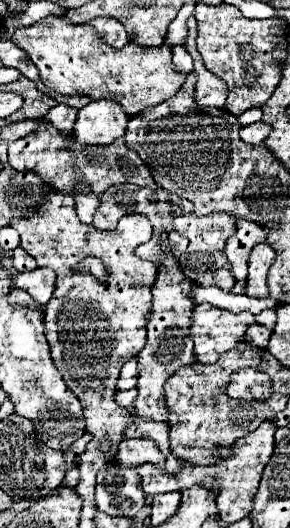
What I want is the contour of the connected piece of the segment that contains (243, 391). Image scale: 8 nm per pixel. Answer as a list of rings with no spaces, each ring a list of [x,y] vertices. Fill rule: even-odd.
[[[245,368],[231,377],[227,395],[231,399],[267,399],[271,397],[271,388],[272,380],[269,375]]]

